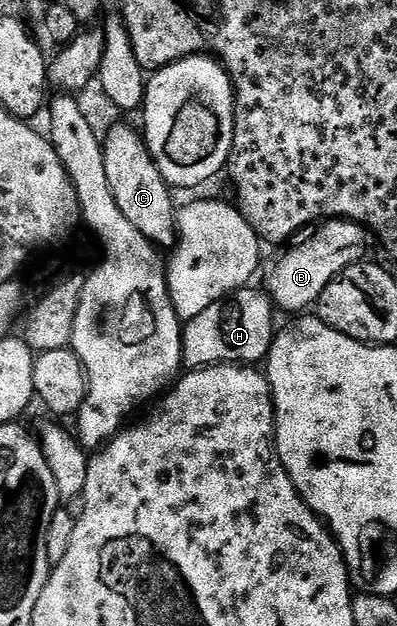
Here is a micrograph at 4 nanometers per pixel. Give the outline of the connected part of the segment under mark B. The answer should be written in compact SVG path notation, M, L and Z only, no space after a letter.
M328 219L319 229L320 234L317 237L310 238L305 245L293 244L293 249L289 253L284 253L277 259L266 286L266 292L277 310L285 309L288 313L296 313L292 315L300 315L311 310L322 291L338 274L346 271L346 267L369 256L370 234L364 226L357 225L354 221Z

